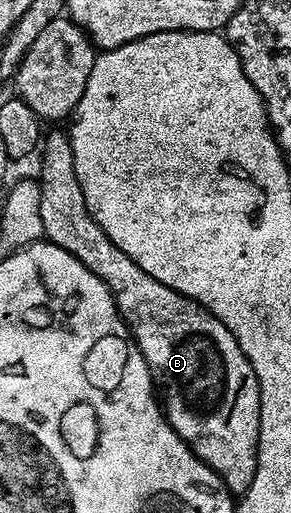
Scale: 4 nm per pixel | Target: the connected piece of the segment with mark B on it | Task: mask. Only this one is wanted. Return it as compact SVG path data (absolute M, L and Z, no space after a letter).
M61 127L50 128L53 130L44 134L43 148L40 150L39 219L43 219L44 240L71 251L71 255L75 255L75 259L79 259L83 267L103 279L115 299L121 318L129 328L129 334L147 363L149 376L159 386L159 393L163 398L163 412L170 427L185 440L189 450L200 461L207 463L207 467L211 467L221 476L230 493L245 493L247 487L251 487L251 479L255 479L261 414L259 383L247 355L243 355L235 335L231 335L231 331L227 331L227 327L223 327L223 323L219 323L215 315L211 315L190 297L171 291L171 287L163 287L159 279L151 279L151 275L147 275L147 271L143 271L139 263L132 261L128 255L123 255L123 251L119 251L119 247L115 247L115 243L107 239L99 223L95 223L87 211L81 184L75 175L69 134L64 128L57 128Z

